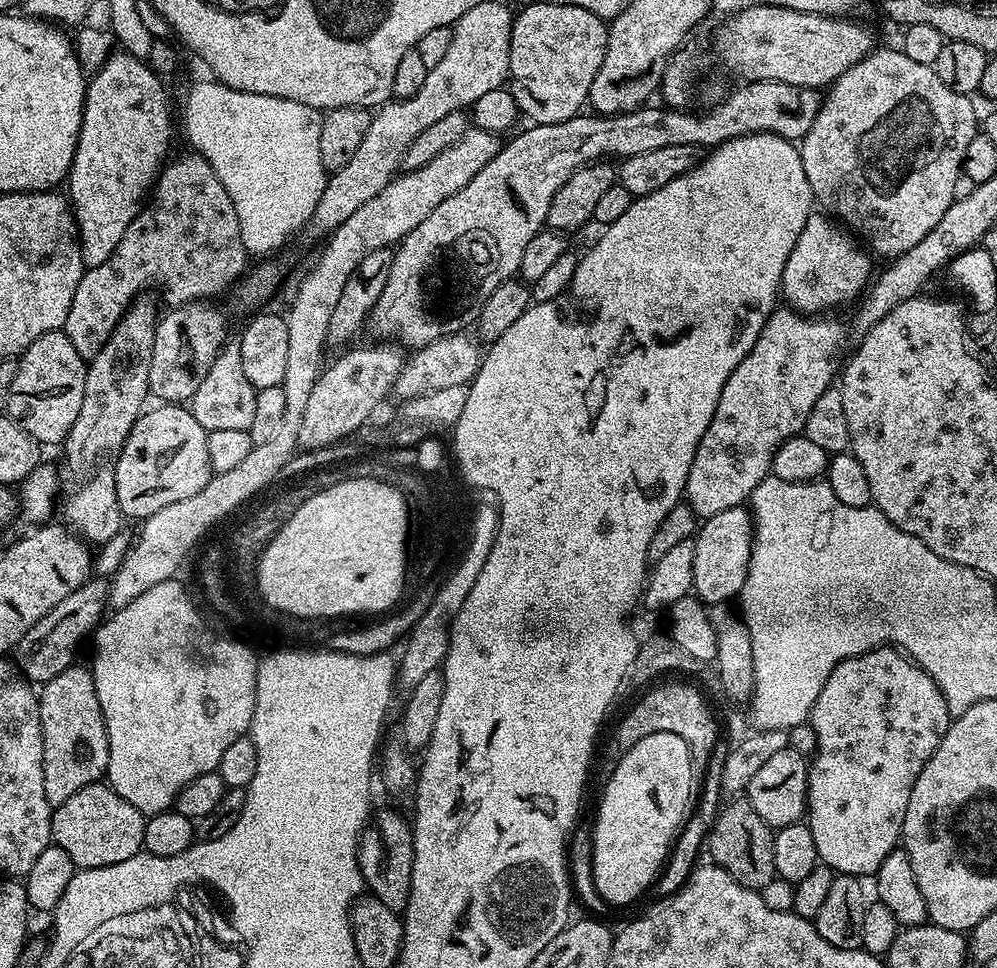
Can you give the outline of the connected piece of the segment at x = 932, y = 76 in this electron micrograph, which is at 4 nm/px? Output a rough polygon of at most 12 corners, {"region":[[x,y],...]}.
{"region":[[899,47],[830,85],[813,201],[877,257],[956,199],[973,97]]}

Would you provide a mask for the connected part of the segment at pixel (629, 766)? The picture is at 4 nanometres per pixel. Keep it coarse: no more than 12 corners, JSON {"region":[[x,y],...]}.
{"region":[[650,734],[604,784],[592,877],[653,887],[694,800],[690,750]]}

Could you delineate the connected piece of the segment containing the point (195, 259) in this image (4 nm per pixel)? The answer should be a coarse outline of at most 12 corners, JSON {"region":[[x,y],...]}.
{"region":[[204,156],[163,165],[62,330],[86,362],[161,284],[208,302],[249,267]]}

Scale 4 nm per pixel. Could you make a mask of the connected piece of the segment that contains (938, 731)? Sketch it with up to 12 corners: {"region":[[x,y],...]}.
{"region":[[899,648],[814,702],[819,863],[875,877],[950,713]]}

